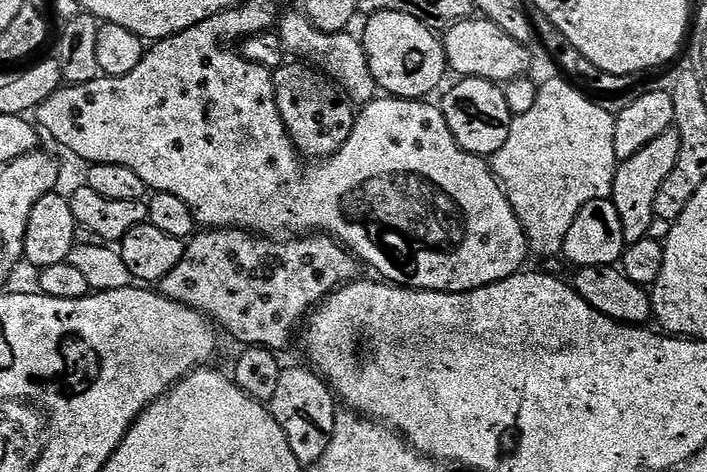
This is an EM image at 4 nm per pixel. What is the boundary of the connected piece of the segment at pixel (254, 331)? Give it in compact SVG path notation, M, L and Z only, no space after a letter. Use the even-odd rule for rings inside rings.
M210 228L197 231L187 241L182 262L160 280L158 288L166 298L204 313L217 325L220 323L234 339L241 340L241 345L281 350L295 336L297 339L302 325L309 319L310 310L337 288L361 275L359 267L357 257L328 234L269 238L246 232L243 228Z

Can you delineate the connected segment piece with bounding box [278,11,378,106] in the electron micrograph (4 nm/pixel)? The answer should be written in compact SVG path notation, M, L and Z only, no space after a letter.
M289 11L278 24L278 35L280 41L284 44L285 53L292 55L293 52L296 55L293 57L297 61L323 72L329 80L336 81L353 105L363 106L377 99L376 79L372 73L370 62L366 58L366 50L361 37L359 35L351 36L353 33L348 30L343 32L323 32L315 28L308 21L307 16L299 11L296 11L297 13L291 12Z

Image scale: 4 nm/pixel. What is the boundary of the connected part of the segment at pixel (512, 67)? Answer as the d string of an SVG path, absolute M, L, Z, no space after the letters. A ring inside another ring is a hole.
M469 18L459 20L447 29L448 33L443 33L444 53L448 59L449 69L457 77L463 78L473 76L474 78L486 78L490 82L501 86L508 84L514 78L529 75L528 63L532 56L529 45L518 42L502 30L494 22L483 18Z

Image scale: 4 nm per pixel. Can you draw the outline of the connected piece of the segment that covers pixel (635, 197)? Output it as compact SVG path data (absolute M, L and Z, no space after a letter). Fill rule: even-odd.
M670 130L654 138L650 146L642 146L642 150L634 154L634 158L619 161L610 199L614 202L614 206L618 206L618 214L622 218L625 245L645 239L651 233L648 231L651 230L652 224L657 223L654 214L654 198L658 195L658 186L662 186L666 174L674 170L679 157L680 134L679 131Z

